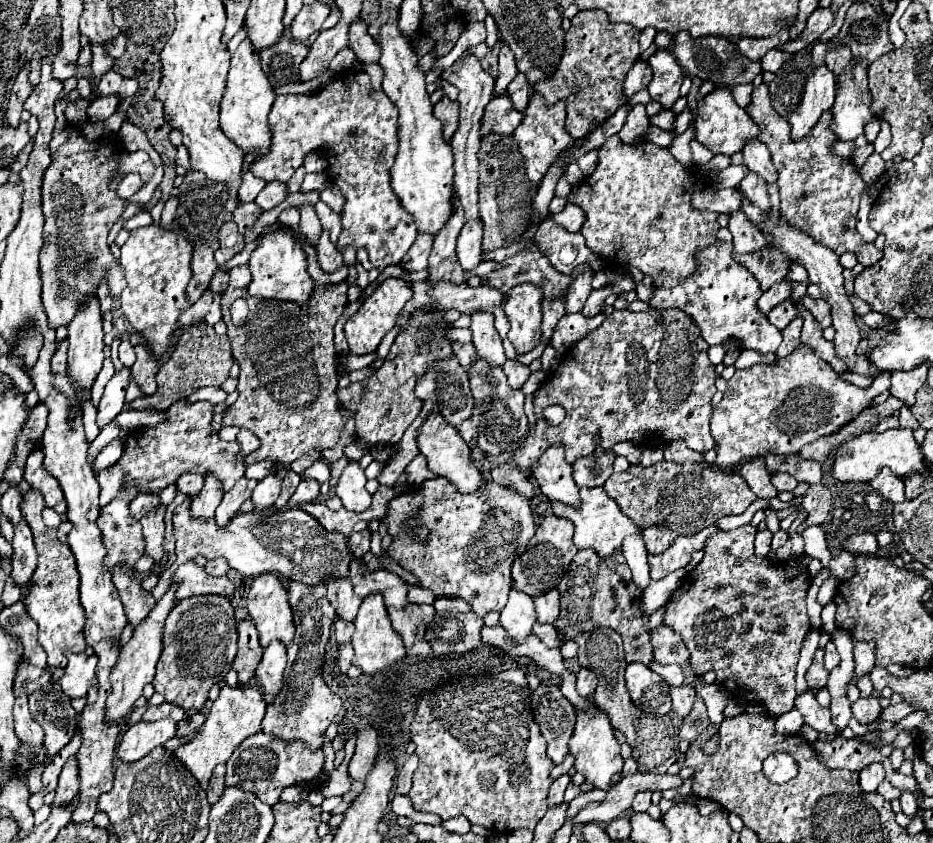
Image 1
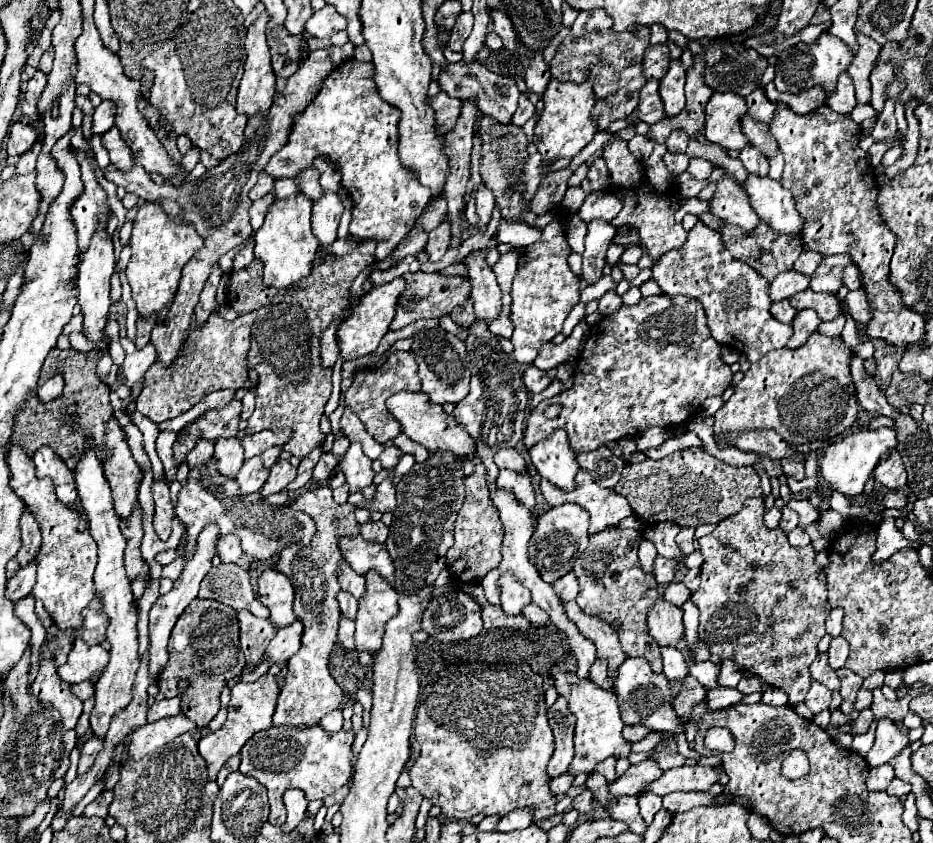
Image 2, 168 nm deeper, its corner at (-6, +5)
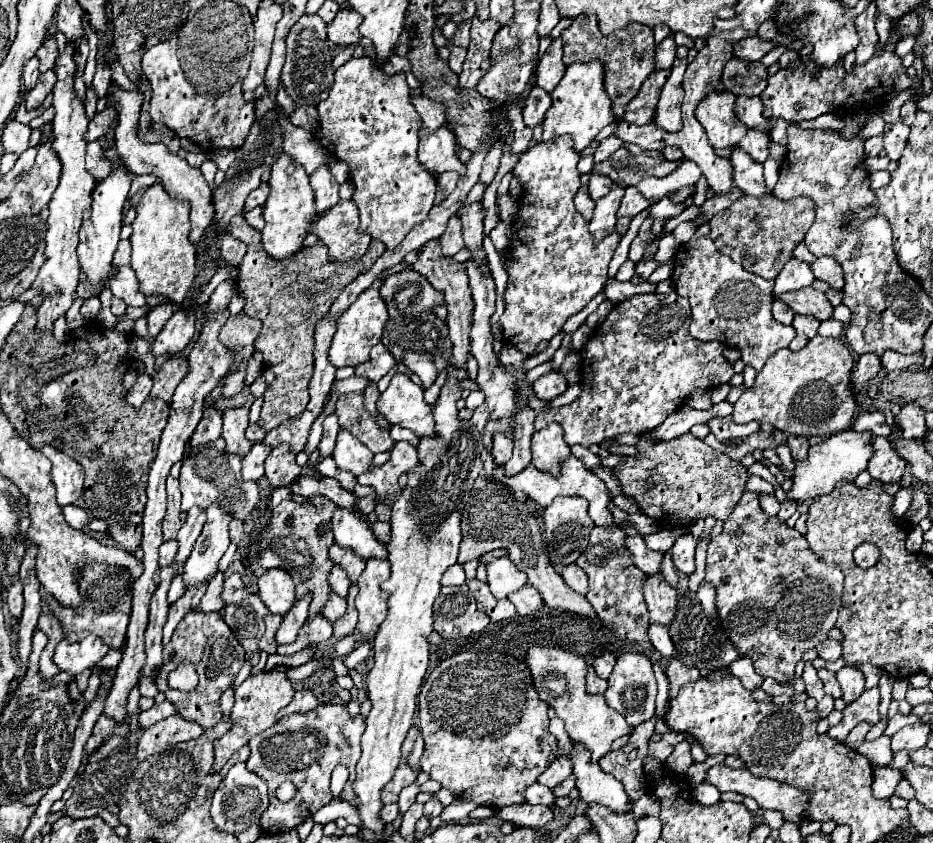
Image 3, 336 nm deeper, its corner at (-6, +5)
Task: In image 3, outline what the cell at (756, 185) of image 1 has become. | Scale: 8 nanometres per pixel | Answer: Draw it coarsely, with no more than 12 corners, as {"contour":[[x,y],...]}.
{"contour":[[748,130],[738,148],[752,160],[764,164],[770,138],[764,132]]}

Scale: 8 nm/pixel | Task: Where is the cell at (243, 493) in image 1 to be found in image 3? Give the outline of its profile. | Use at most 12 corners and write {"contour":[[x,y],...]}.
{"contour":[[256,442],[242,458],[242,480],[258,482],[270,446]]}

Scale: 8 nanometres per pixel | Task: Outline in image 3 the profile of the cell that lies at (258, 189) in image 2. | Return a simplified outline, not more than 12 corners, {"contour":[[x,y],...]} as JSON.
{"contour":[[262,182],[246,198],[248,210],[264,204],[270,184]]}

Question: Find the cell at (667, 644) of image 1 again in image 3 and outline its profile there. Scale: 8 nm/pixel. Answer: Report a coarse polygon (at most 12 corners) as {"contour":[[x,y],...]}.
{"contour":[[662,576],[646,578],[650,624],[670,626],[678,592]]}

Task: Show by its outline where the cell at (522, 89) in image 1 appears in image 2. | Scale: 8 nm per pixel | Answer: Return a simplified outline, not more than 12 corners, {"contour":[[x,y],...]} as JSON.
{"contour":[[536,54],[524,74],[526,86],[542,94],[550,74],[542,54]]}

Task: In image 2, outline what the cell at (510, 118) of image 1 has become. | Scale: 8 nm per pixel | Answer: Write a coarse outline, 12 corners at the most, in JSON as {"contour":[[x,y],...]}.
{"contour":[[520,94],[520,104],[512,124],[524,126],[536,112],[526,94]]}

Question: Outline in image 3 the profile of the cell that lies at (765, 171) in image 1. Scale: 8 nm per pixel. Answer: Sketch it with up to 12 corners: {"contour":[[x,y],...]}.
{"contour":[[738,98],[734,112],[746,128],[770,134],[762,102]]}

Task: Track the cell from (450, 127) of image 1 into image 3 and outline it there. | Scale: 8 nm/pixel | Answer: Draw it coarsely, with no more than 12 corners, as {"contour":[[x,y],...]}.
{"contour":[[412,96],[422,120],[420,136],[446,126],[446,106]]}

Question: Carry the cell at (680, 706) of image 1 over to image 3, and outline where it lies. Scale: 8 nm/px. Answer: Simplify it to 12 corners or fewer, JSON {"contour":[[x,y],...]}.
{"contour":[[650,626],[652,646],[670,660],[674,644],[664,626]]}

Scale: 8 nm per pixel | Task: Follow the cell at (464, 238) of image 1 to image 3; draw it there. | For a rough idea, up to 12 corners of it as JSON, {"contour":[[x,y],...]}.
{"contour":[[500,138],[488,150],[480,184],[488,188],[494,182],[504,138]]}

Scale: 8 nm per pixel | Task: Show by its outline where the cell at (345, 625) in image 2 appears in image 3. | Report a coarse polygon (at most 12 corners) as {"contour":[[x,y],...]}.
{"contour":[[330,594],[322,616],[334,624],[346,614],[346,598]]}

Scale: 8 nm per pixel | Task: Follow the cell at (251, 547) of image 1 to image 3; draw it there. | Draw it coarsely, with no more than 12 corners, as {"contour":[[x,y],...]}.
{"contour":[[222,438],[192,450],[178,478],[182,510],[220,504],[246,522],[260,502]]}

